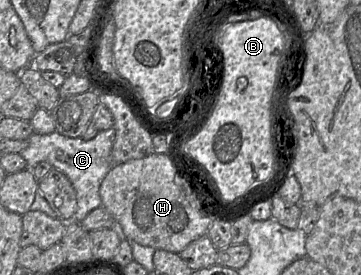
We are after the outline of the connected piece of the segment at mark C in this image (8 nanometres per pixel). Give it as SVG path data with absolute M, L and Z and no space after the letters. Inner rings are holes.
M114 128L98 131L91 140L81 137L66 137L57 131L51 134L33 133L28 138L28 146L20 154L27 163L27 168L34 168L39 162L45 161L53 168L64 173L76 191L77 210L73 220L68 222L81 223L86 216L98 207L102 207L100 185L112 168L112 146L115 141Z

